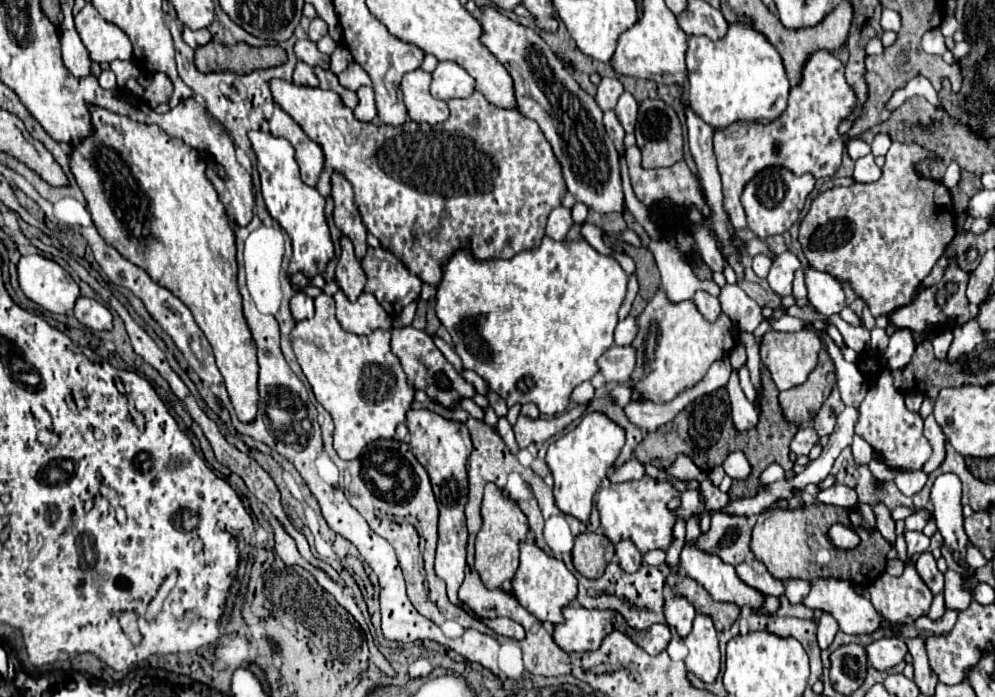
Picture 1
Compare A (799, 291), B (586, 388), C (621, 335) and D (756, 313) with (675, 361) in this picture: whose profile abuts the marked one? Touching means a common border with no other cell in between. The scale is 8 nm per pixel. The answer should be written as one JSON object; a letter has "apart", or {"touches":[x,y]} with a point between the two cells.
{"A":"apart","B":"apart","C":{"touches":[636,330]},"D":{"touches":[732,320]}}

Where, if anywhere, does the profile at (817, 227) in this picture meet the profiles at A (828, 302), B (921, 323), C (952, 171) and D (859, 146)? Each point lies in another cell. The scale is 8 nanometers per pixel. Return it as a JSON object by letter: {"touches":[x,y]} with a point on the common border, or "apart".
{"A":{"touches":[825,272]},"B":{"touches":[903,304]},"C":{"touches":[945,186]},"D":"apart"}

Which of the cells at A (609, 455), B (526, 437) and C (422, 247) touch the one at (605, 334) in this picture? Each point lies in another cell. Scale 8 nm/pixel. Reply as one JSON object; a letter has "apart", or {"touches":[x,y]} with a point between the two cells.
{"A":"apart","B":{"touches":[555,415]},"C":{"touches":[486,259]}}

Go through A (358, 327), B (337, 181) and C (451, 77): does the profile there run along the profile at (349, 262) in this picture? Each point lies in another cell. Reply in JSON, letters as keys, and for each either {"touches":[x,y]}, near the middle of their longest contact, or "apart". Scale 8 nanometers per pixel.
{"A":{"touches":[348,298]},"B":{"touches":[352,246]},"C":"apart"}

